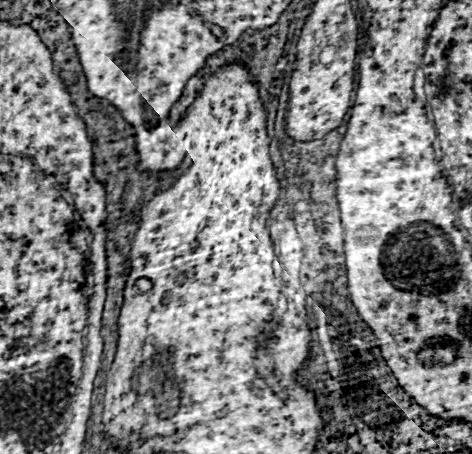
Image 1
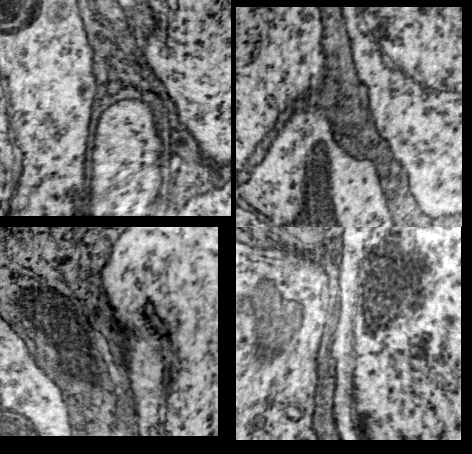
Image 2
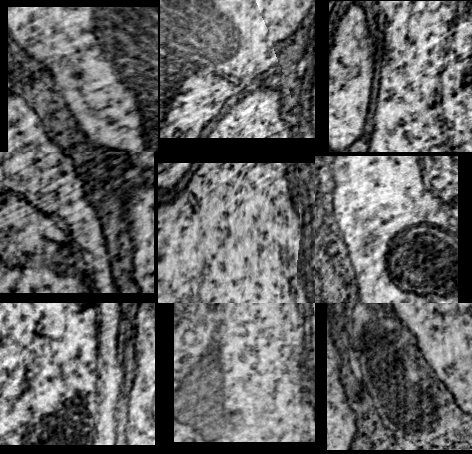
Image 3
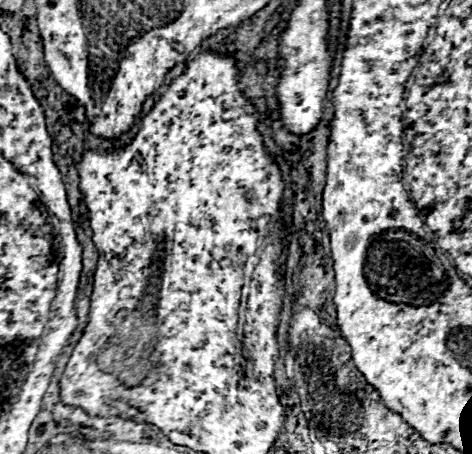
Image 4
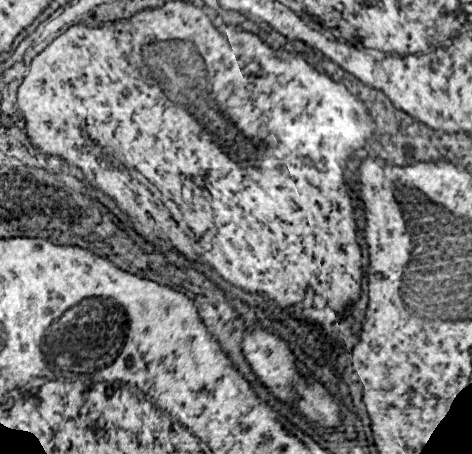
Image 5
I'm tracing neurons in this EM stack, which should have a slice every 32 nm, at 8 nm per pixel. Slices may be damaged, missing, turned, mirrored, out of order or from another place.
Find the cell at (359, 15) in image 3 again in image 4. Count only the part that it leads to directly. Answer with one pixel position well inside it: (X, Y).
(305, 81)

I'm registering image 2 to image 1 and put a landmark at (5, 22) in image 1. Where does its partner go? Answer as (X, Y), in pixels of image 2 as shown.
(452, 218)

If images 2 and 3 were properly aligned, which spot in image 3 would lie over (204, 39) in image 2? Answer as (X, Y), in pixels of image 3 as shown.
(256, 275)

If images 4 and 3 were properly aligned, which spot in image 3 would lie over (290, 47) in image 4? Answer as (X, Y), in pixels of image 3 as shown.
(339, 63)

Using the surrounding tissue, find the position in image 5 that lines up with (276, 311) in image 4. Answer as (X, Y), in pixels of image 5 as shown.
(128, 206)

